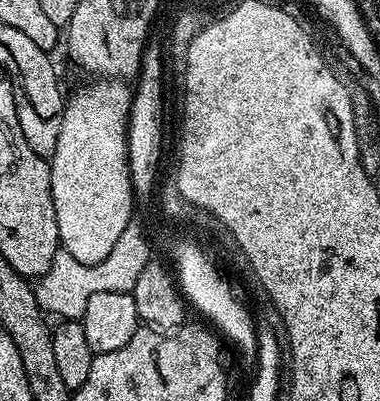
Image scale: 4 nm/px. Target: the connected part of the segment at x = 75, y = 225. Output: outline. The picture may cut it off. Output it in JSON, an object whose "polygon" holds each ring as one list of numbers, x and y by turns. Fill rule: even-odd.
{"polygon":[[98,79,94,85,86,85,83,89,78,89,74,94,69,94,66,101,66,110,62,112,62,122,60,123,60,140,56,142,56,151,53,157,49,158,50,162,50,182,52,183,53,209,56,211,58,238,63,250,72,255,78,262,85,265,95,265,102,262,112,251,112,247,116,245,116,240,120,239,120,235,131,224,132,211,134,212,134,200,132,194,132,185,129,175,129,159,126,153,126,132,127,121,130,115,131,90,125,89,123,82,118,79]]}

